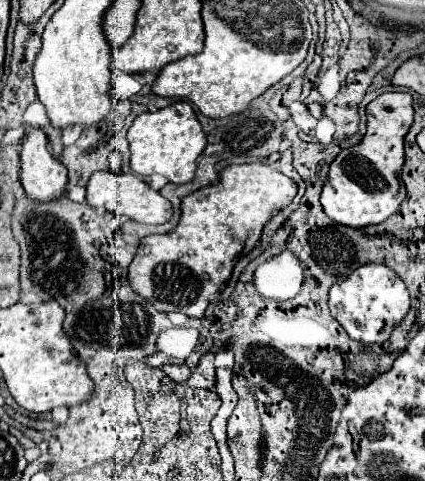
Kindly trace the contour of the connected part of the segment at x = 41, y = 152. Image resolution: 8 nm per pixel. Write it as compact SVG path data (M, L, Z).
M31 129L21 143L21 183L35 201L57 199L65 193L67 169L47 149L43 129Z

